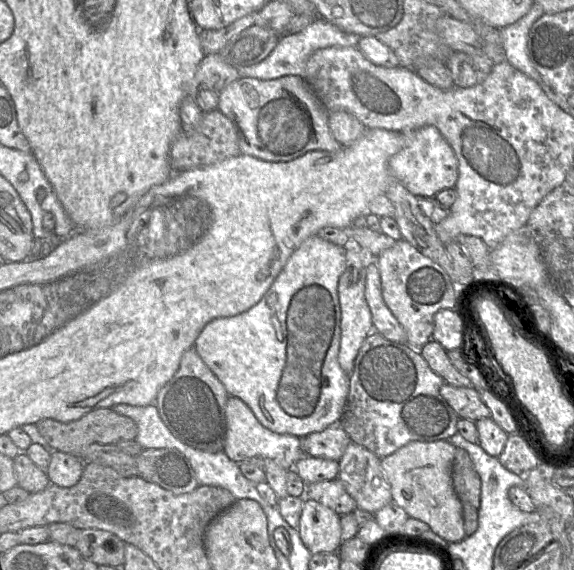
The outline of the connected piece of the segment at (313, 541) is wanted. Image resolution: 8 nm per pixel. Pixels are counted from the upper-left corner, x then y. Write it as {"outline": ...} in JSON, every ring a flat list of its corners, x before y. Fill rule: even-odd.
{"outline":[[304,496,298,531,311,554,338,552,343,543,340,518,329,507]]}

